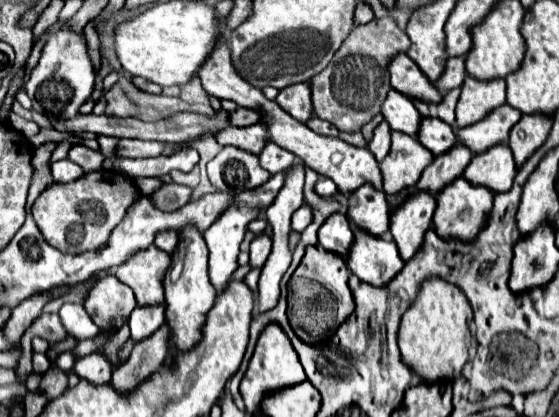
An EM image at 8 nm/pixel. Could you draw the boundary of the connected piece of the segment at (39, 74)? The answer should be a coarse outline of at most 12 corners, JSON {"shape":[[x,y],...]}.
{"shape":[[46,38],[26,82],[32,110],[70,120],[94,90],[86,38]]}

